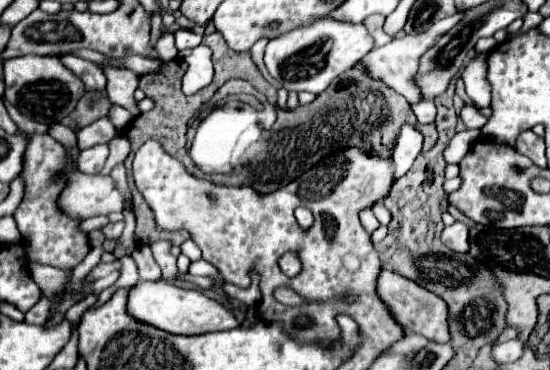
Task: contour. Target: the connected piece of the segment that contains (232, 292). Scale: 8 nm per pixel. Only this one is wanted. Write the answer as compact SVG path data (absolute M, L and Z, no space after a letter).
M225 282L224 291L226 291L226 294L230 297L240 299L249 307L257 305L261 298L259 286L254 284L251 284L248 288L240 288Z

